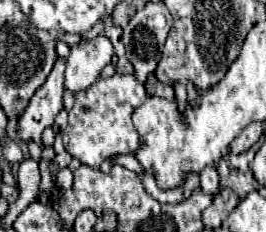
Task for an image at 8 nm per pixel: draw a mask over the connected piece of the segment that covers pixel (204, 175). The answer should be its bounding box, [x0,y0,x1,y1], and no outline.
[199,167,219,195]

